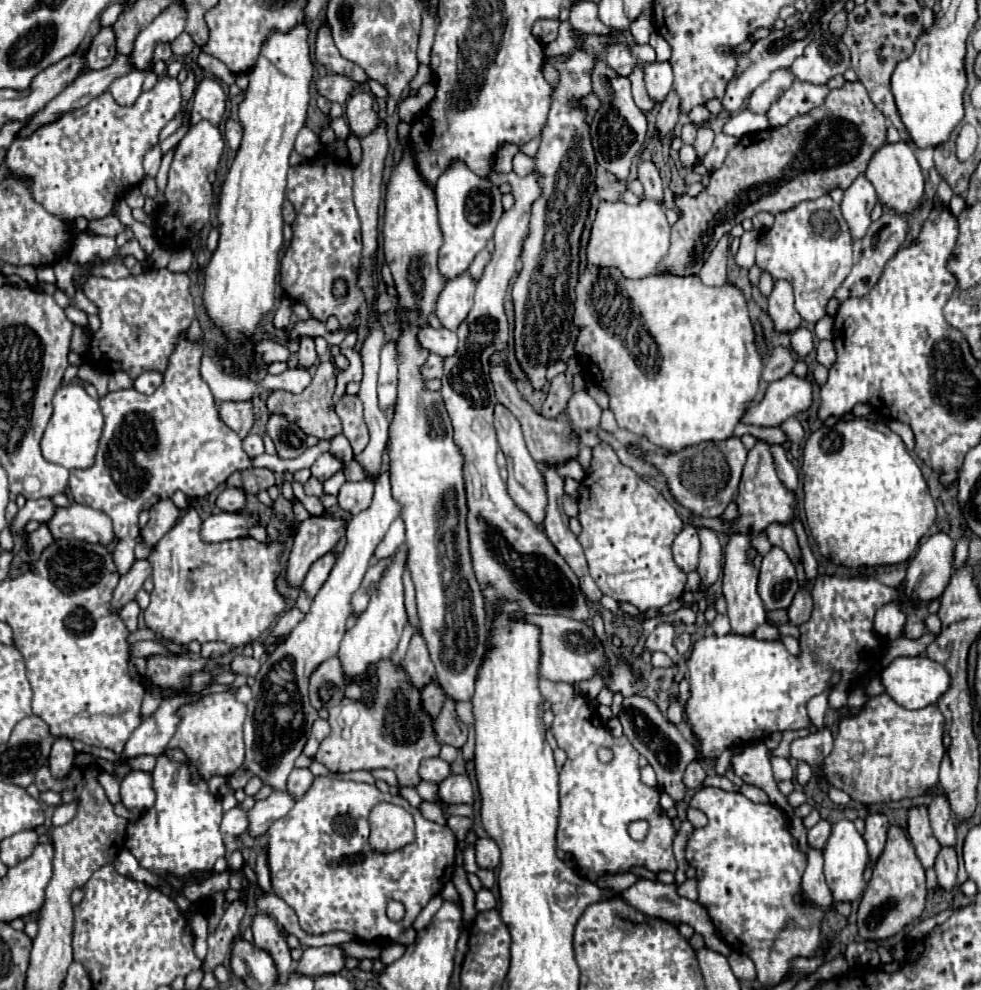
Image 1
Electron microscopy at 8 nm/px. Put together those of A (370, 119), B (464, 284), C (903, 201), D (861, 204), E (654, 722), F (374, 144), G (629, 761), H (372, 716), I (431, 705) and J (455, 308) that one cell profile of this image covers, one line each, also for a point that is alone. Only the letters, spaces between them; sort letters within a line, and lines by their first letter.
A
B J
C
D
E
F
G
H
I

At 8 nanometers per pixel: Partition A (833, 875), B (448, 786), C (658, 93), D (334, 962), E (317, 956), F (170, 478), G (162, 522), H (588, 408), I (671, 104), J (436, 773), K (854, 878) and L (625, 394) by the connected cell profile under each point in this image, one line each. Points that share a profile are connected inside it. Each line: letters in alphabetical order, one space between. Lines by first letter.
A K
B
C
D E
F
G
H
I
J
L

